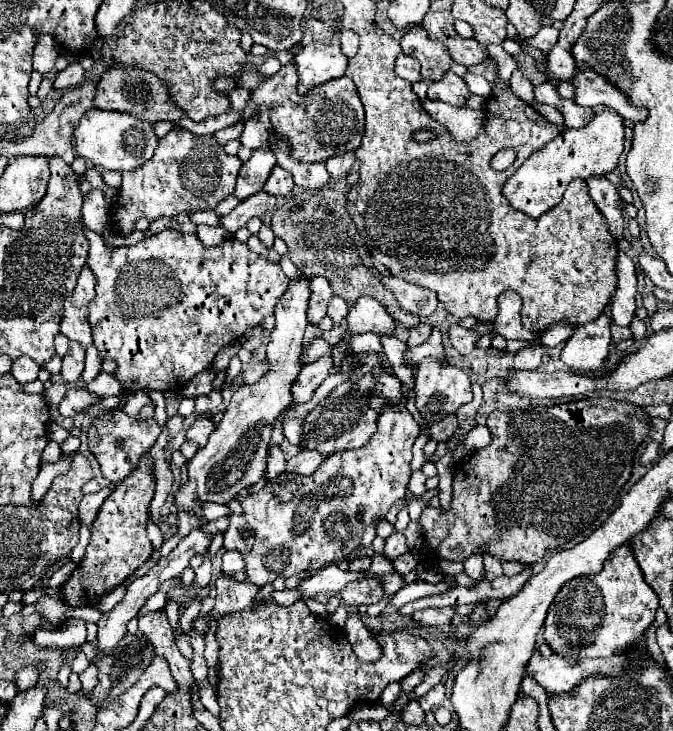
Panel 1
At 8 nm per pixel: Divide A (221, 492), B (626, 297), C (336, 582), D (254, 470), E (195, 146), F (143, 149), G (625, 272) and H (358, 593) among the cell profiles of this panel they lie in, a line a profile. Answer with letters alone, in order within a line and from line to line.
A D
B G
C
E
F
H

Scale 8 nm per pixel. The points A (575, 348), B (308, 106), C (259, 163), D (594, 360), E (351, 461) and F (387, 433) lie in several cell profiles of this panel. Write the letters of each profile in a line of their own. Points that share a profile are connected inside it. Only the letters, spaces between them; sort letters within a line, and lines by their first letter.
A D
B
C
E F

